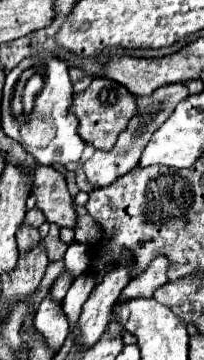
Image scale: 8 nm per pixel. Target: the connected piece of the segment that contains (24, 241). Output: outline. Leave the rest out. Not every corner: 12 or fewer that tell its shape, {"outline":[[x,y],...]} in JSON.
{"outline":[[31,225],[17,229],[17,245],[21,253],[37,245],[39,231]]}

